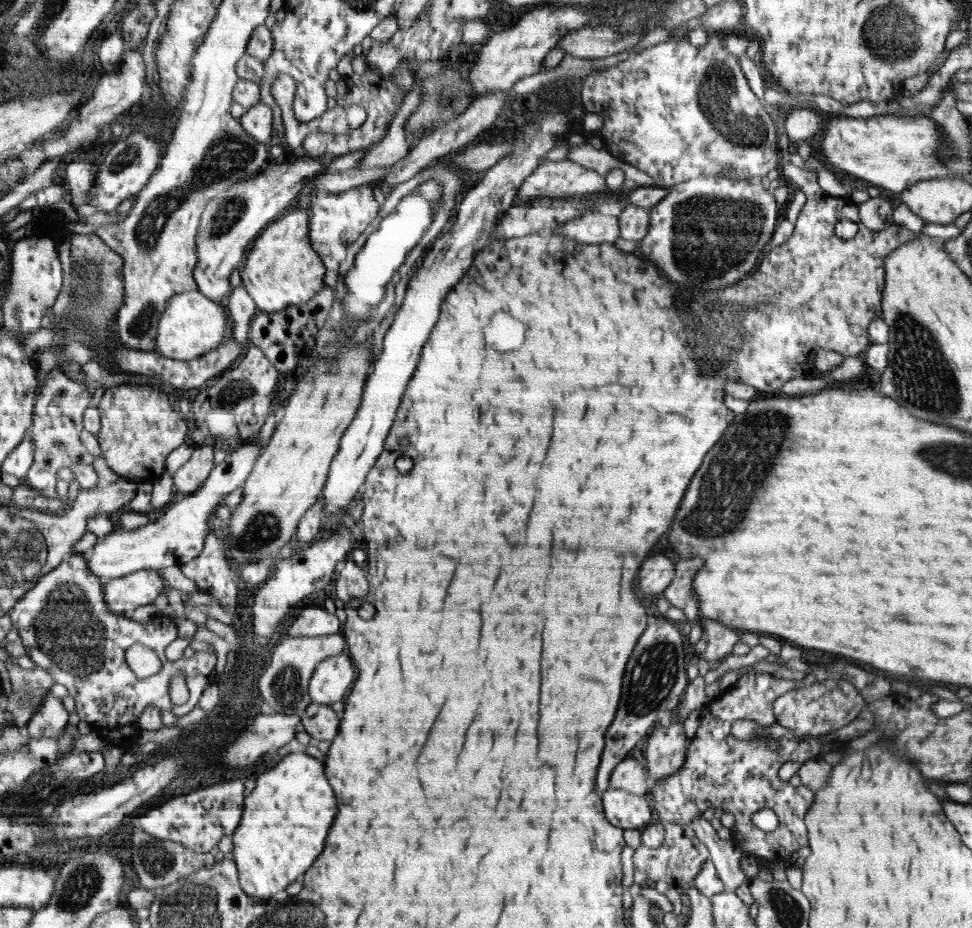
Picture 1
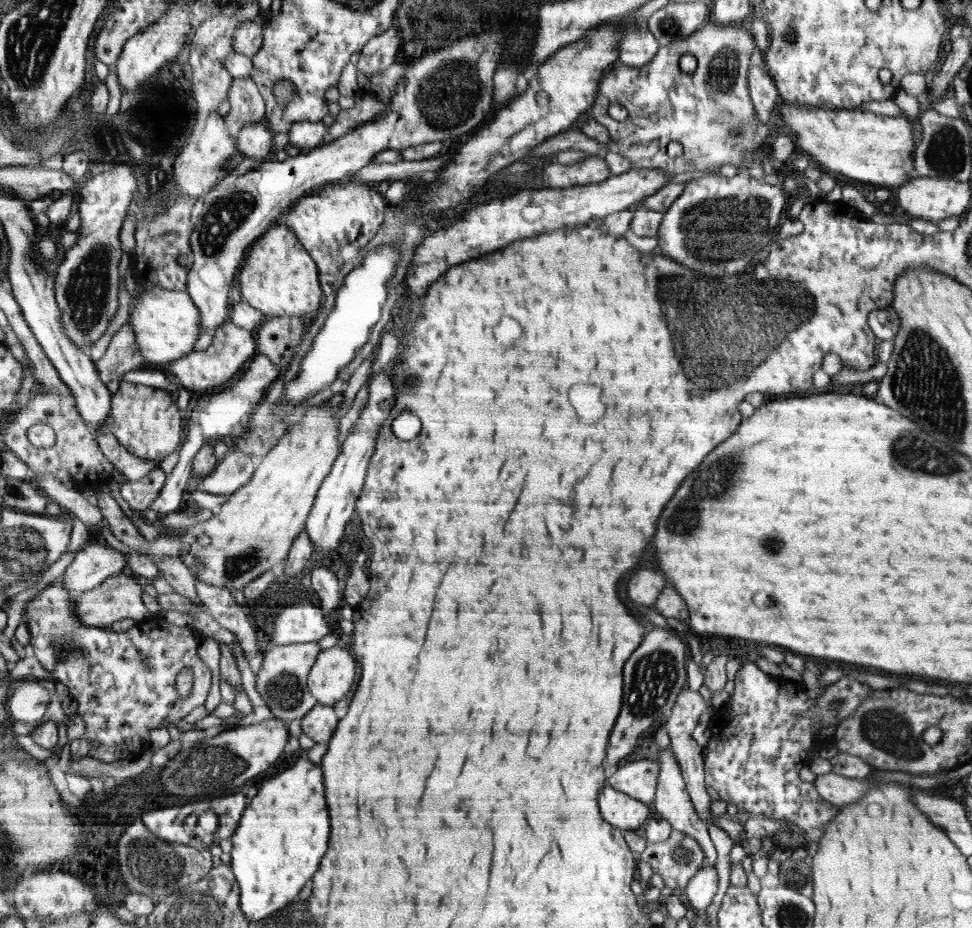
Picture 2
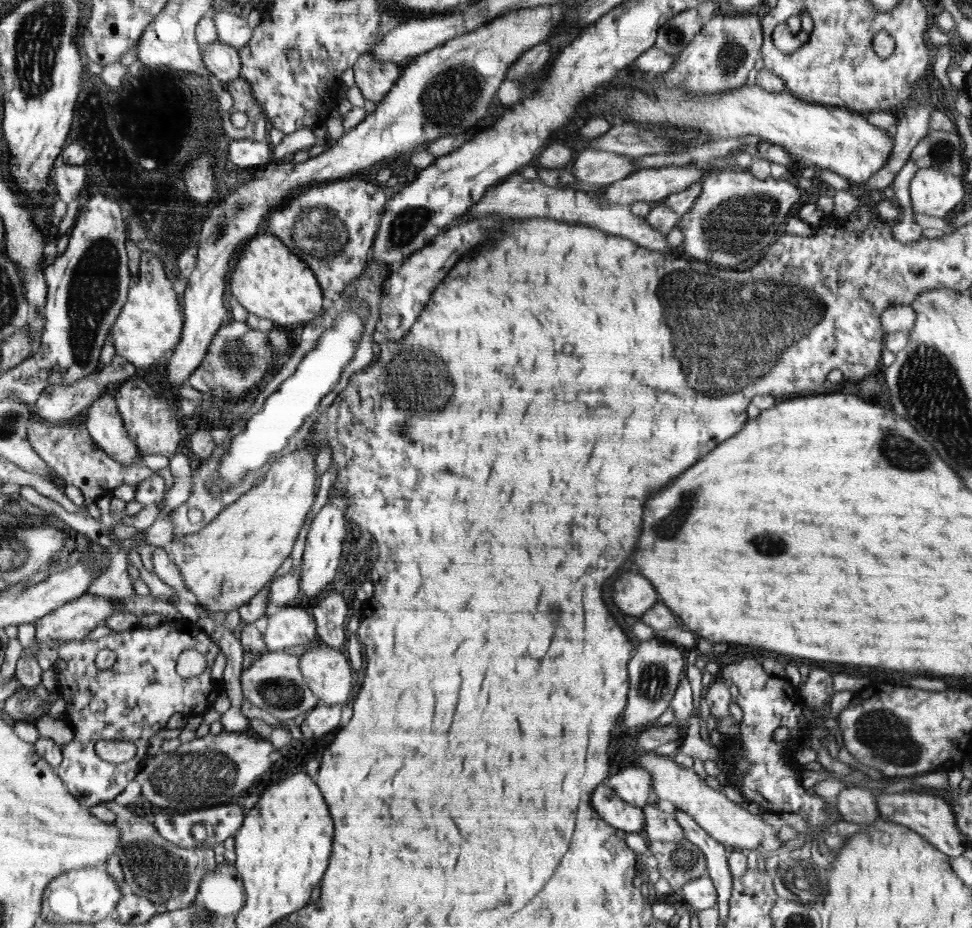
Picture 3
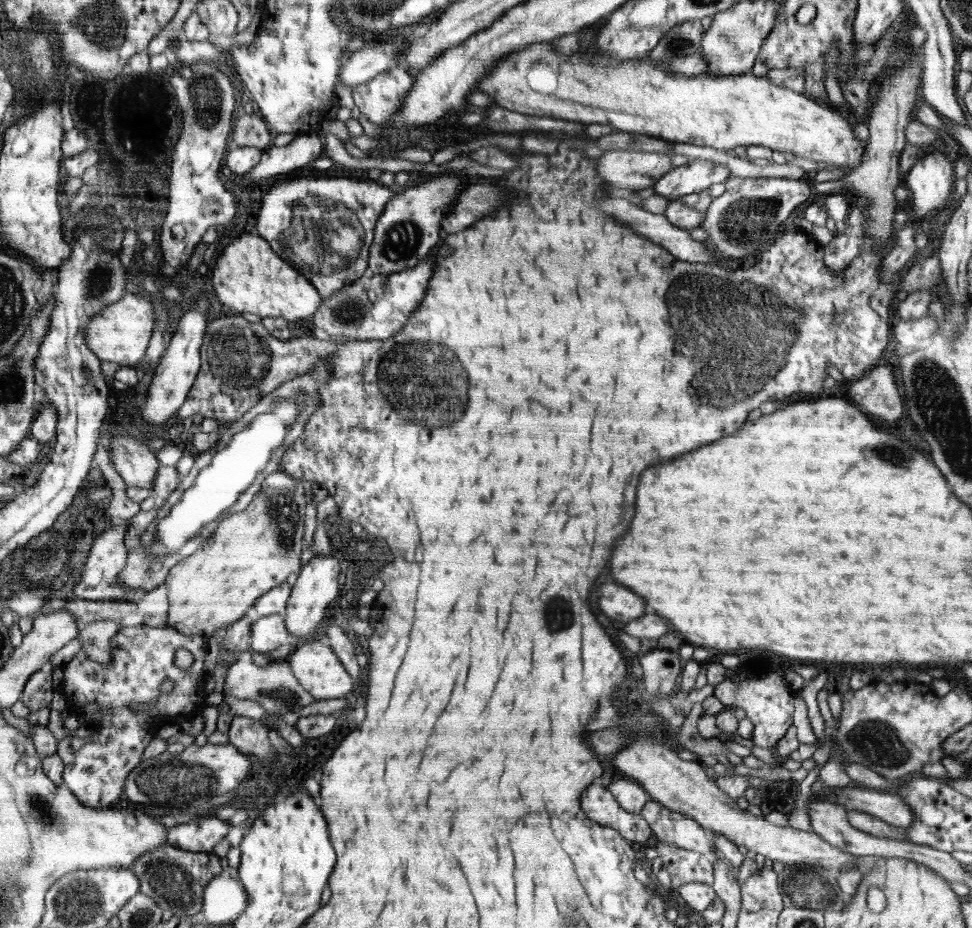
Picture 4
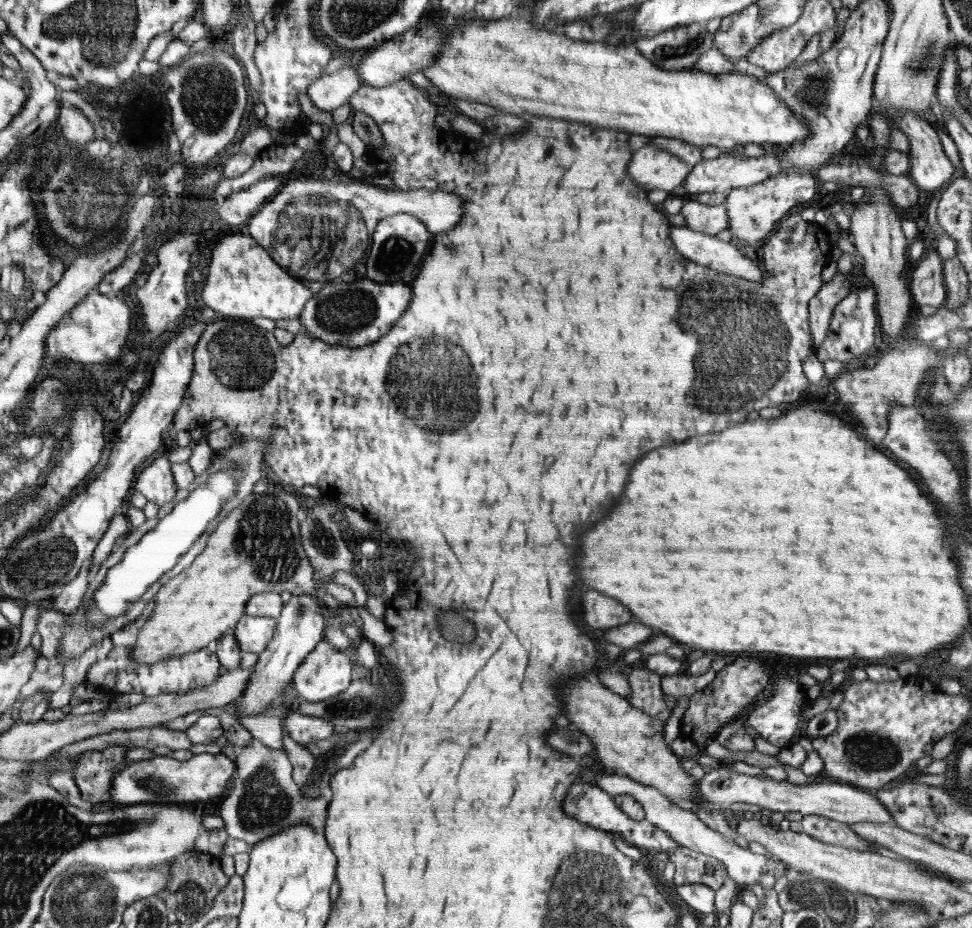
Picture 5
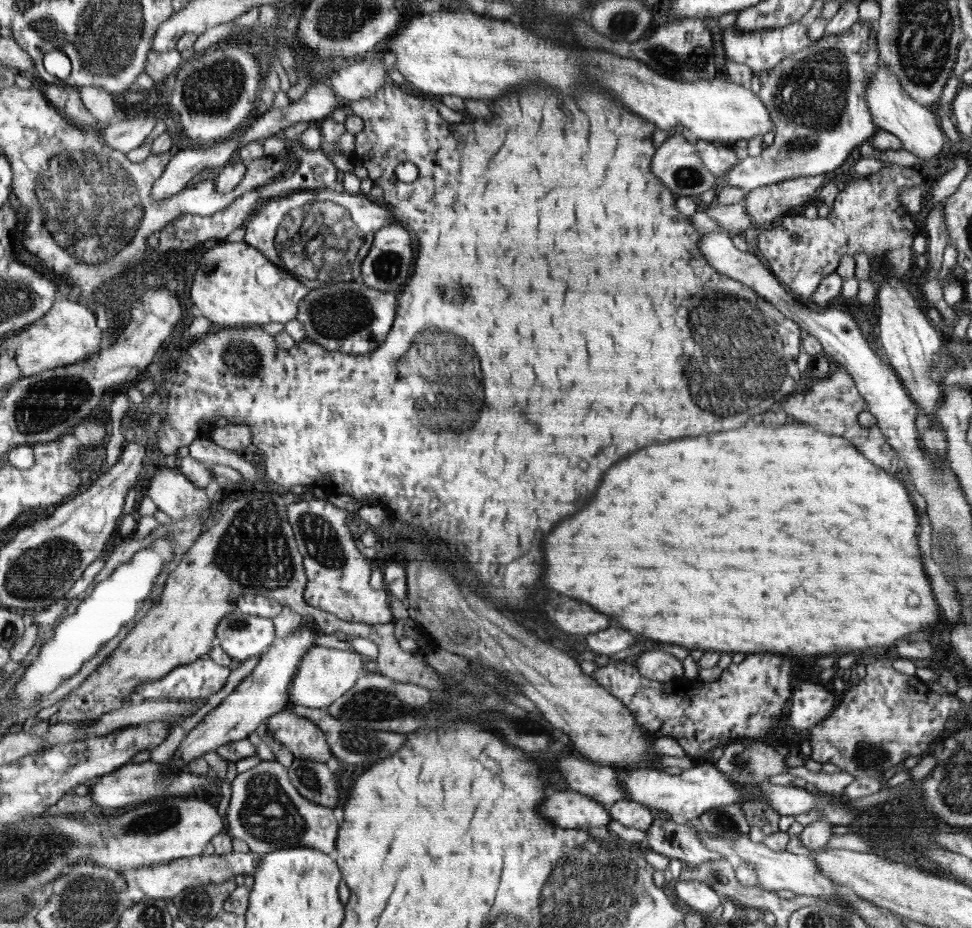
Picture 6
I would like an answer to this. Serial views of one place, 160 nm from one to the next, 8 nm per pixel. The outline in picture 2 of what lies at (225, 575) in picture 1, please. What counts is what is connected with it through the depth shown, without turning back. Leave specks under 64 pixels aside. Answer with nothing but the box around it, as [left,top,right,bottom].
[195,579,258,660]

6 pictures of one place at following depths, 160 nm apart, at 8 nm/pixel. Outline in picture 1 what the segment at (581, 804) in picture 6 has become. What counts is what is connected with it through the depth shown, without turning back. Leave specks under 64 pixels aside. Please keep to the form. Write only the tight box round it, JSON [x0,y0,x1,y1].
[601,787,655,830]

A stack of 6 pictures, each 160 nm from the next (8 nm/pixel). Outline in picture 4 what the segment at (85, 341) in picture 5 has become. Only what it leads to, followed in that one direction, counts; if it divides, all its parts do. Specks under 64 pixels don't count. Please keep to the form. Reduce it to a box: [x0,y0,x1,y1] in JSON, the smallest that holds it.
[84,293,154,367]

